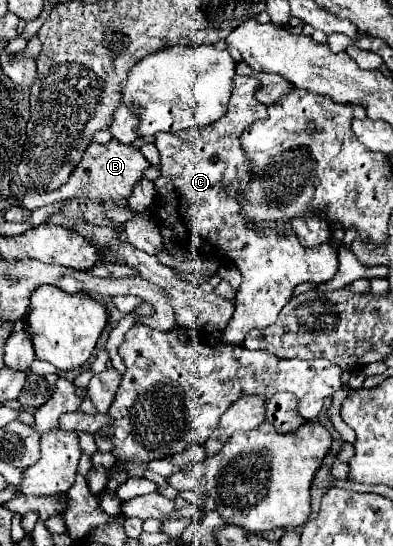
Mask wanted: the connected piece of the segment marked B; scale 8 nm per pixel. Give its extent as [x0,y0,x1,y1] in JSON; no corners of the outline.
[22,140,150,210]

